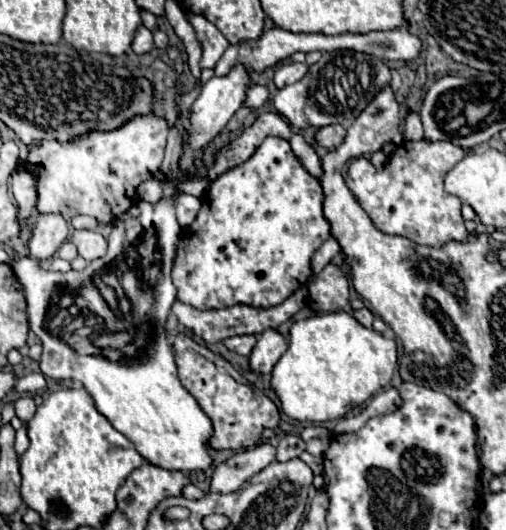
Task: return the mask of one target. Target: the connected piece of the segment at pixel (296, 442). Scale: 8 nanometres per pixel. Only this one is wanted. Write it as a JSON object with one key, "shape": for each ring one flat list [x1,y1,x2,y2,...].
{"shape":[[283,435,277,445,277,461,289,461,305,451,305,441,299,435]]}

